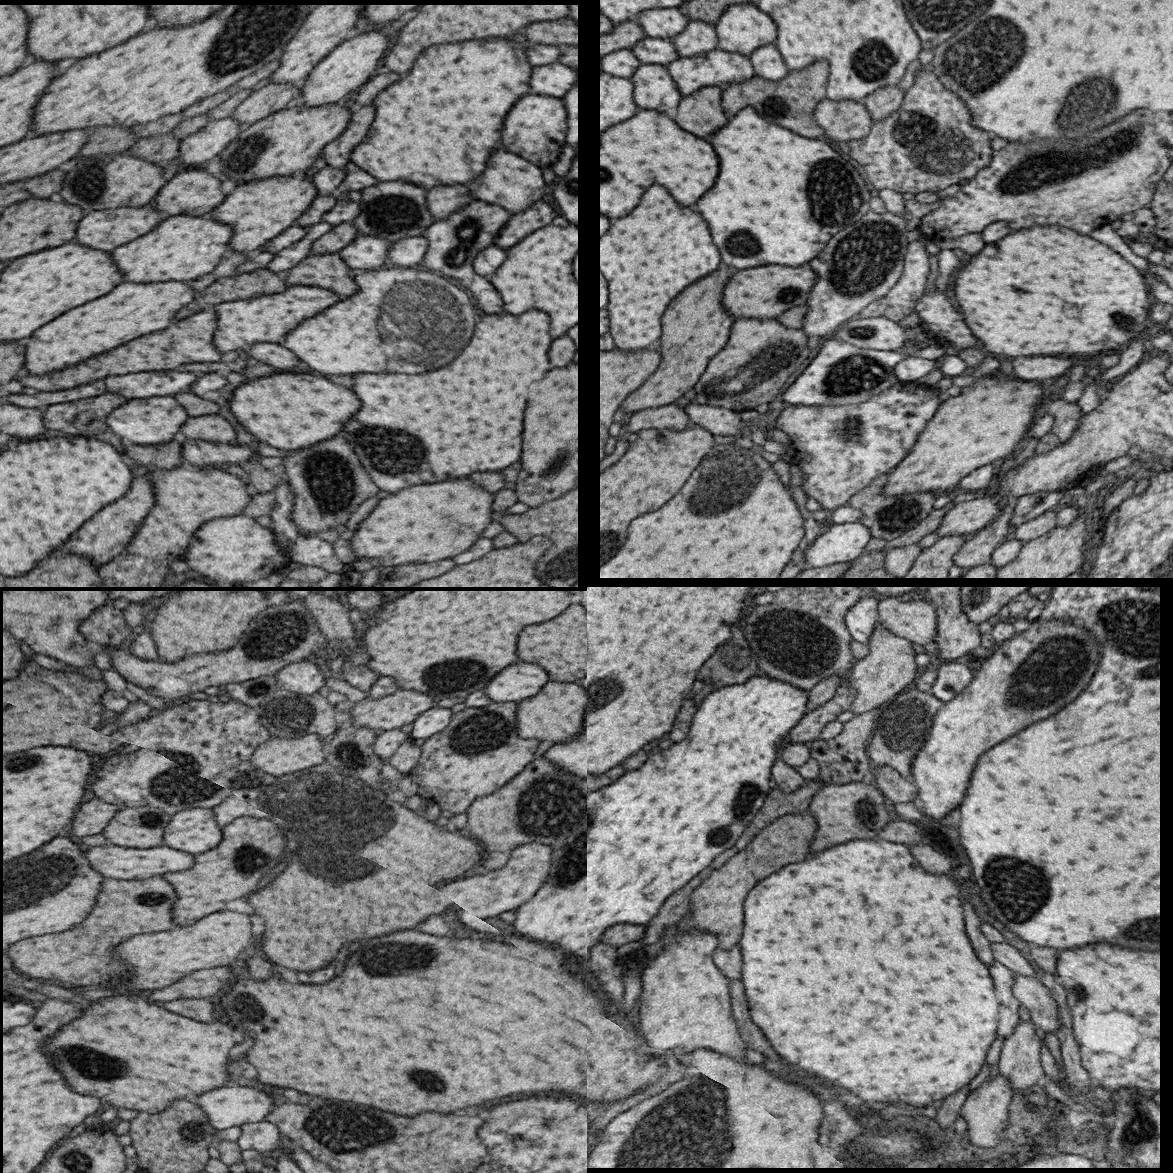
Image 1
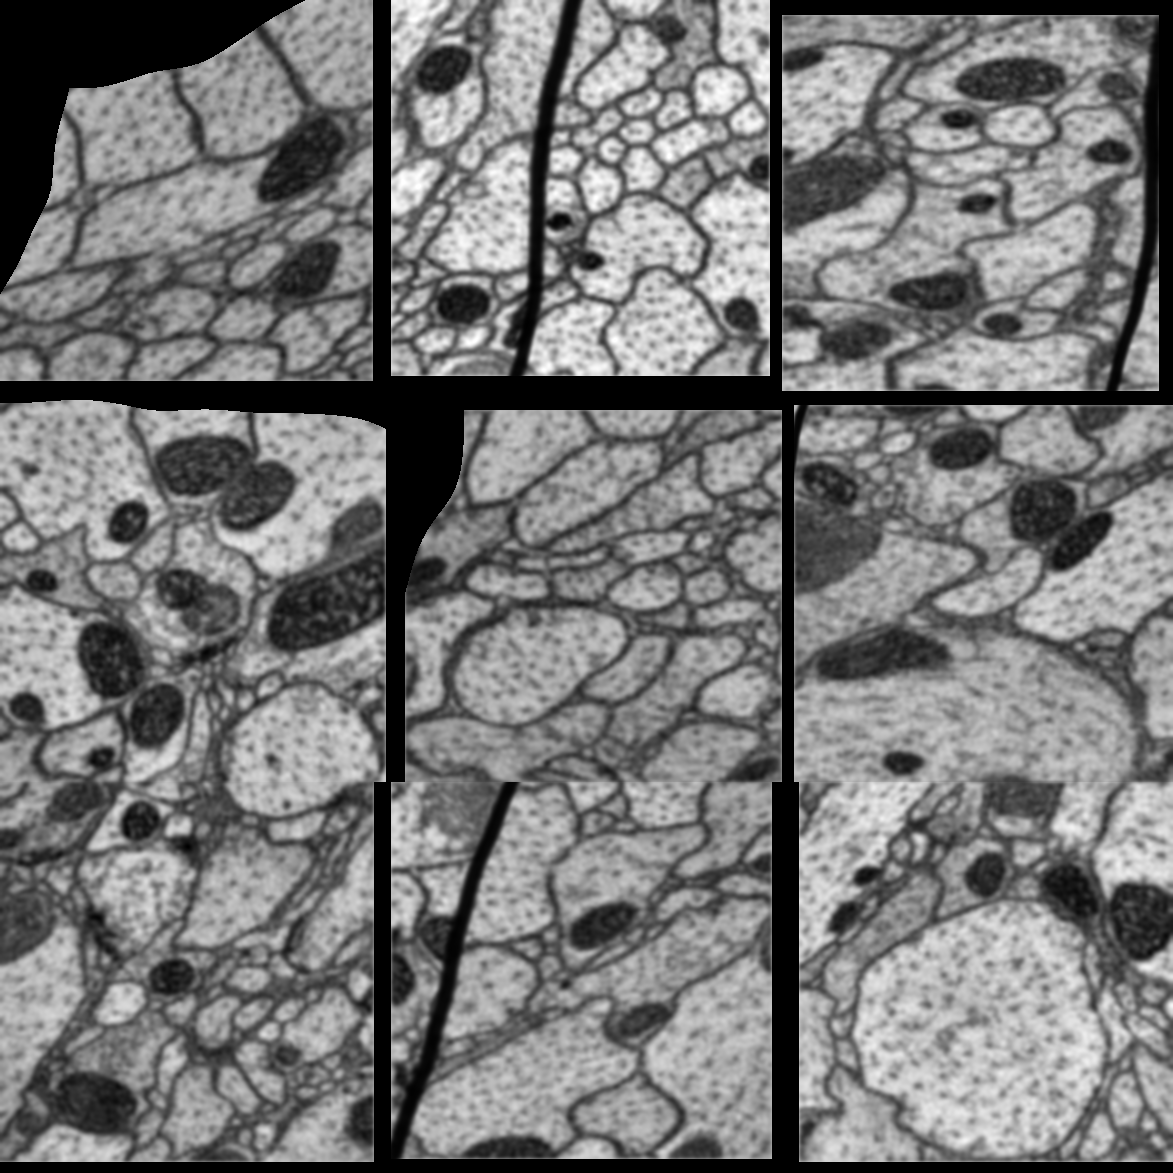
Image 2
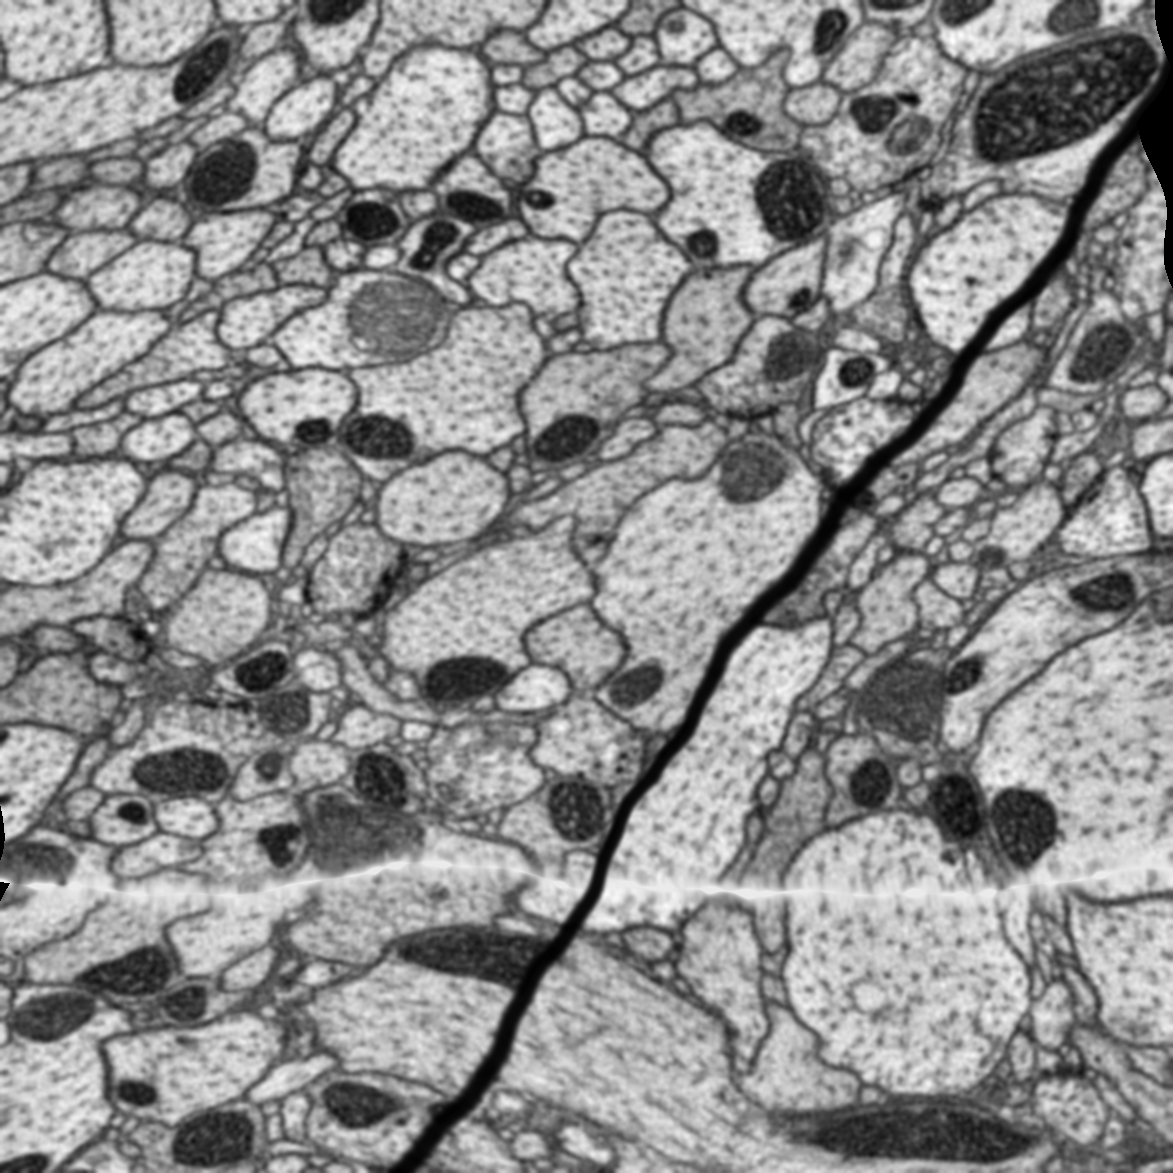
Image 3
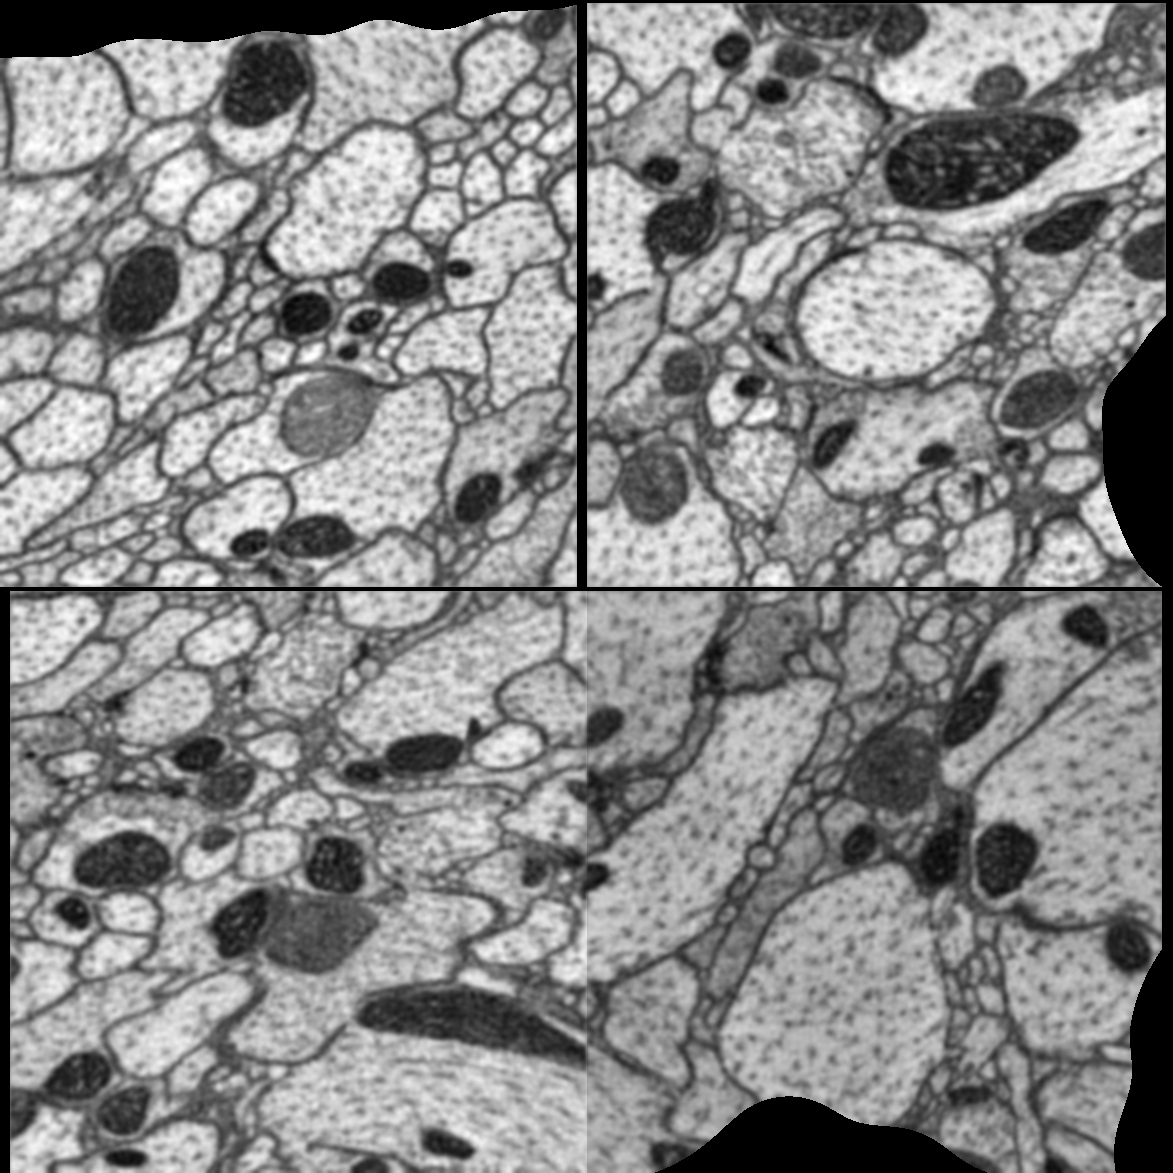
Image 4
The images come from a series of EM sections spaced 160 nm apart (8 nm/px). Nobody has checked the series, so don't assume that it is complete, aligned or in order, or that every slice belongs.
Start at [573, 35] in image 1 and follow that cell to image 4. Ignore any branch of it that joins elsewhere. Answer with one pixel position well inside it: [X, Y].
[442, 126]

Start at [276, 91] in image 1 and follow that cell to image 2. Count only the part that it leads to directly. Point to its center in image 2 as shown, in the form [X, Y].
[318, 222]

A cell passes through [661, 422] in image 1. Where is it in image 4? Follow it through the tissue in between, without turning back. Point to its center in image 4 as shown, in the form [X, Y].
[507, 521]

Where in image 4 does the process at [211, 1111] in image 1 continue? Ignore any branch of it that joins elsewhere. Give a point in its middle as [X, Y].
[257, 1153]

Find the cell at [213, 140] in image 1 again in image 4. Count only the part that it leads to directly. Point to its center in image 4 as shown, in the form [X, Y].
[82, 291]

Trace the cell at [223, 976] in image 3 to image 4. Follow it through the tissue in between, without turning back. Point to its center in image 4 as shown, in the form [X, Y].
[185, 1078]

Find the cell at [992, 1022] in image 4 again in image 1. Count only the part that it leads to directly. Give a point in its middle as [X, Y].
[1020, 1063]

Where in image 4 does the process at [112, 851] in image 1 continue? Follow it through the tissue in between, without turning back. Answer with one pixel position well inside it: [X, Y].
[110, 954]

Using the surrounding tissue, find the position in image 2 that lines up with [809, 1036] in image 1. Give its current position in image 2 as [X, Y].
[917, 1108]

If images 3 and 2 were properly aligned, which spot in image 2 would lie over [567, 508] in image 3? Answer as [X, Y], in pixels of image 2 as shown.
[612, 984]

